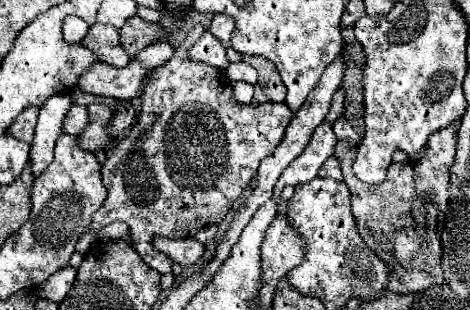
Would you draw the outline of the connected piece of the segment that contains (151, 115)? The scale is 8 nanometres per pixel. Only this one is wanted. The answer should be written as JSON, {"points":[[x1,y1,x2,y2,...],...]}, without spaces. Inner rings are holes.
{"points":[[200,24,194,26,174,56,164,66,154,68,142,90,142,110,136,122,122,140,114,140,112,148,108,148,102,166,108,198,96,210,89,230,80,236,78,253,90,250,102,226,124,220,132,232,129,242,142,254,144,262,161,275,172,273,172,260,154,248,152,236,180,240,196,236,208,224,220,224,234,200,256,180,260,160,270,156,280,144,292,120,288,106,276,102,242,104,234,100,224,70,186,56,186,50,194,46,202,32],[196,96,212,96,208,100,212,108,196,104]]}

